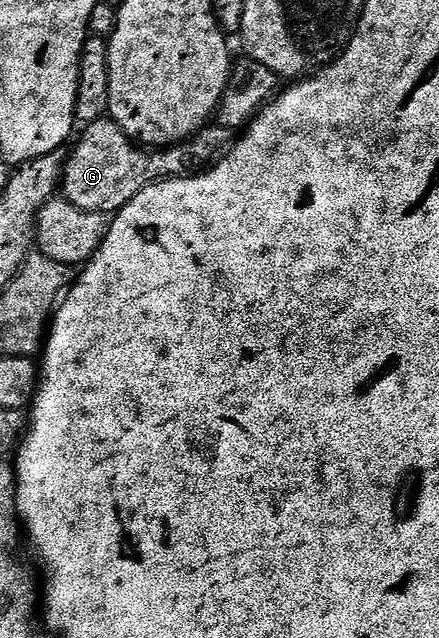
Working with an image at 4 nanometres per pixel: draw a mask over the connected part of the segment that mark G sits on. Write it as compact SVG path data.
M105 117L87 124L84 131L75 140L76 148L67 152L64 169L62 172L62 195L68 202L78 209L98 213L105 217L111 216L117 211L127 208L128 202L142 189L146 189L152 183L158 183L162 179L187 179L190 175L198 175L201 171L208 170L227 152L233 142L231 135L224 127L209 125L200 128L195 135L183 139L181 143L174 143L170 147L159 149L145 149L141 144L131 139L111 117Z

